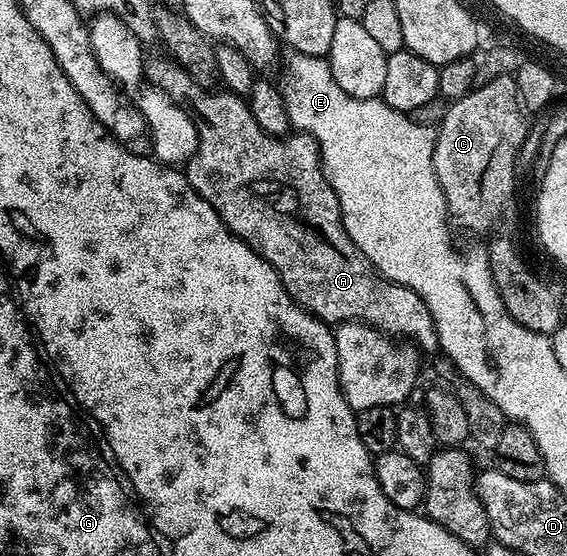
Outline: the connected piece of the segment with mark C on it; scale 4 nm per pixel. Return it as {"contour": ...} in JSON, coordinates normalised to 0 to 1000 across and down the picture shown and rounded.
{"contour":[[[884,133],[861,144],[861,151],[836,155],[817,176],[799,178],[788,191],[794,192],[788,194],[780,221],[771,221],[769,227],[762,295],[769,324],[783,345],[788,387],[797,394],[799,405],[836,410],[841,408],[841,392],[847,388],[847,331],[854,309],[859,308],[861,288],[866,286],[873,264],[878,264],[880,246],[896,228],[896,214],[917,198],[914,160],[899,133]]]}

